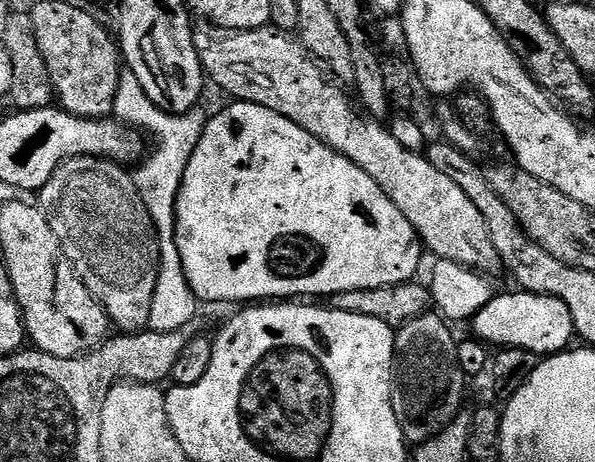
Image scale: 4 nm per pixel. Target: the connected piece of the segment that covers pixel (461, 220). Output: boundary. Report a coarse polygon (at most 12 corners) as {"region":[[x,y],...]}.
{"region":[[274,27],[193,34],[230,98],[375,179],[434,258],[502,268],[459,183]]}

